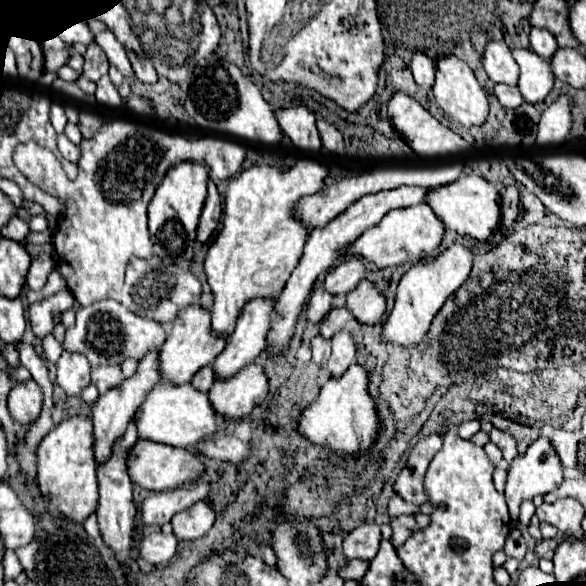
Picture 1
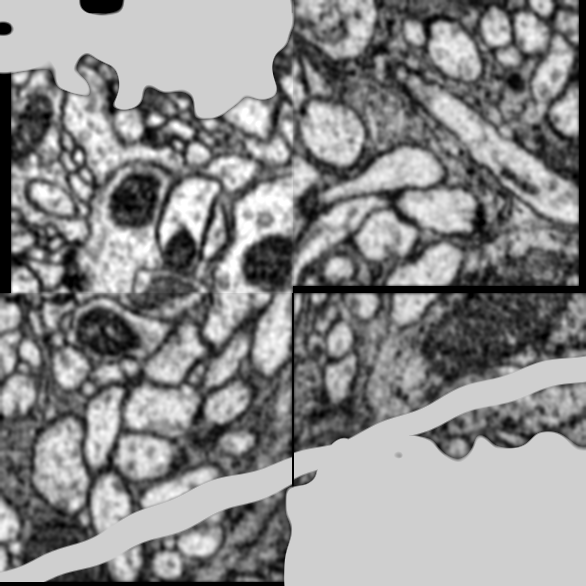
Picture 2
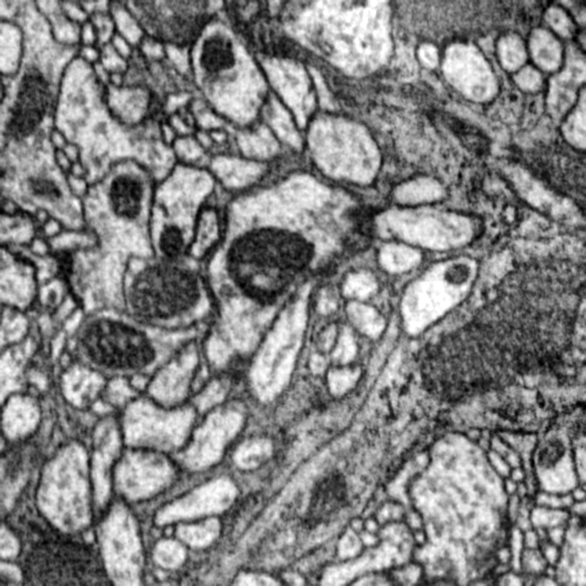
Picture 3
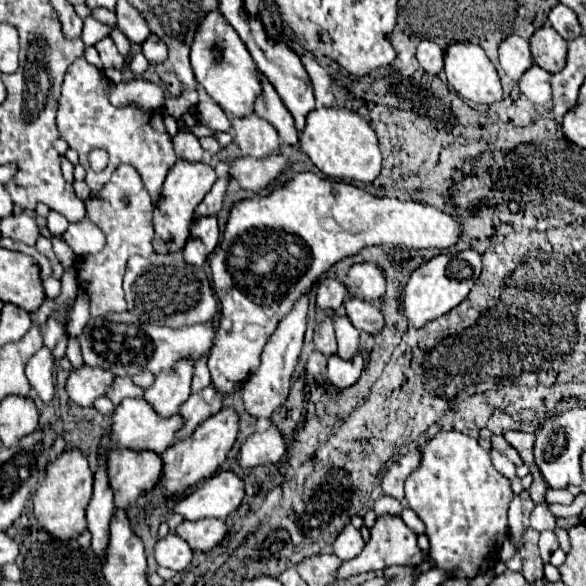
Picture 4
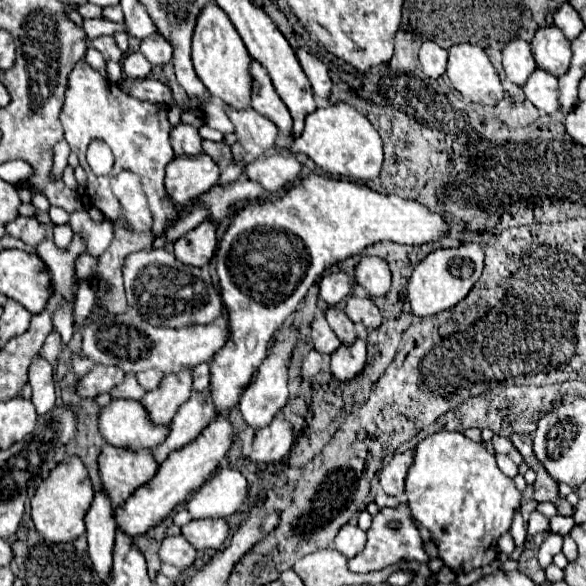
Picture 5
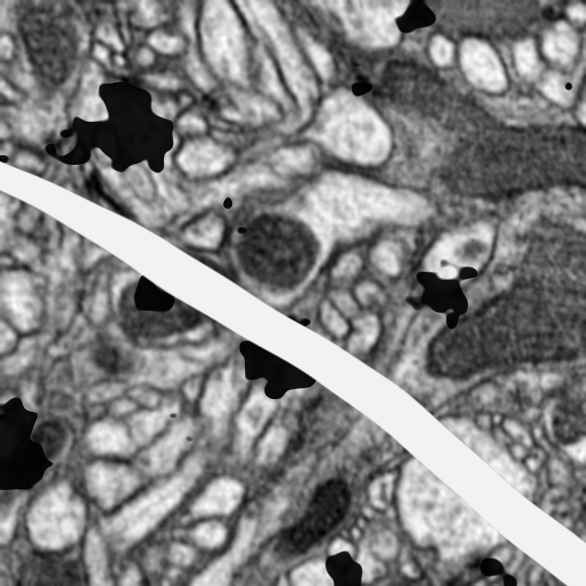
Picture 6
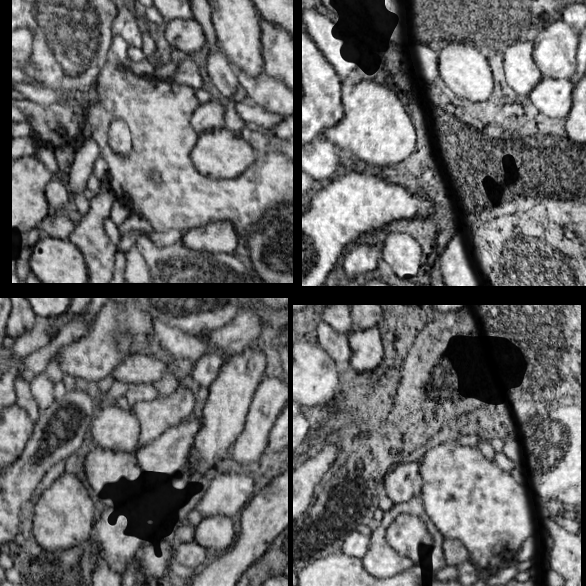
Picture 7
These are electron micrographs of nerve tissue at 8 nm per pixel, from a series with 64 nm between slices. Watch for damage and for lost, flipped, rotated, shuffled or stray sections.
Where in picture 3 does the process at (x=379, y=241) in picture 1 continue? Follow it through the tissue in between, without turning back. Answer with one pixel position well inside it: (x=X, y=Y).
(x=394, y=259)

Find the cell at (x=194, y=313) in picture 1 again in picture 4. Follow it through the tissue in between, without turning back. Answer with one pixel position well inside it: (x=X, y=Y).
(x=171, y=391)

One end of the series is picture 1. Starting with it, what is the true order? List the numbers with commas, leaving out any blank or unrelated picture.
1, 2, 3, 4, 5, 6, 7

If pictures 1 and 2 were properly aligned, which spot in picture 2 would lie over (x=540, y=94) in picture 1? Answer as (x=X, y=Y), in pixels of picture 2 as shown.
(x=532, y=49)

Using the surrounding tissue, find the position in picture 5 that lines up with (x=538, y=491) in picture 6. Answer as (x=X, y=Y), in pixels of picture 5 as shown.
(x=526, y=508)

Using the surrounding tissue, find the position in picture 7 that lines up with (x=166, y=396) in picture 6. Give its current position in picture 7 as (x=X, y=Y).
(x=180, y=383)

